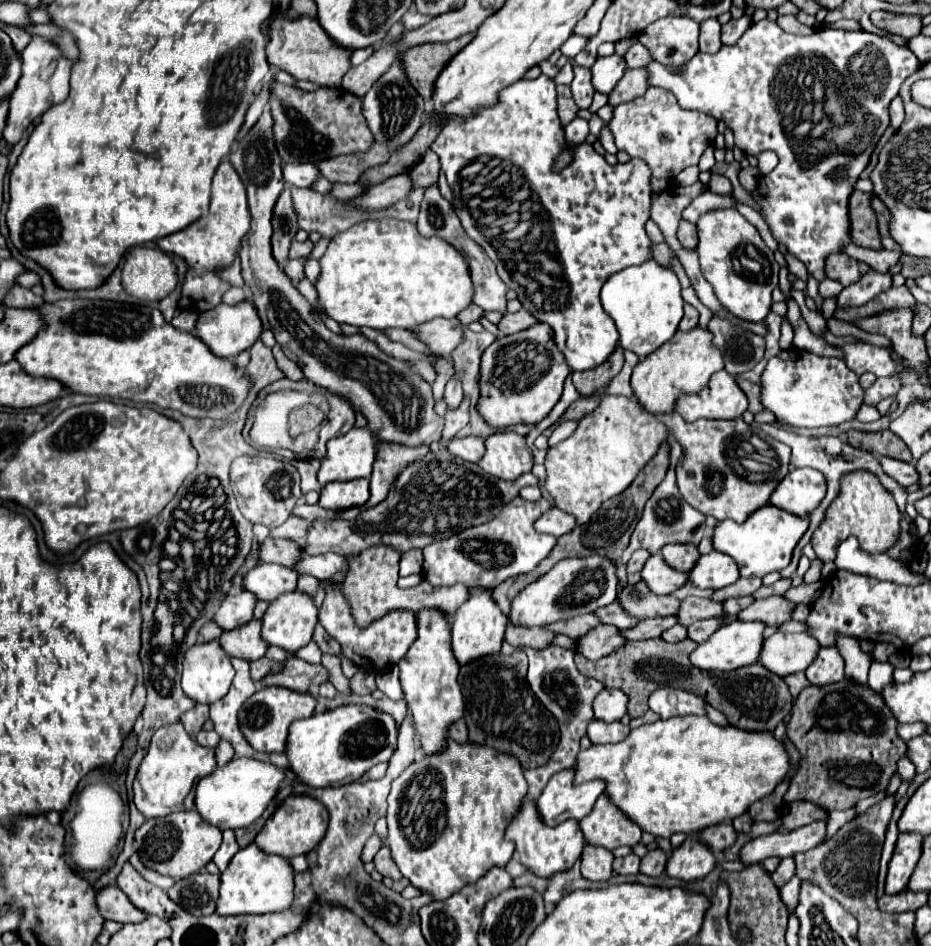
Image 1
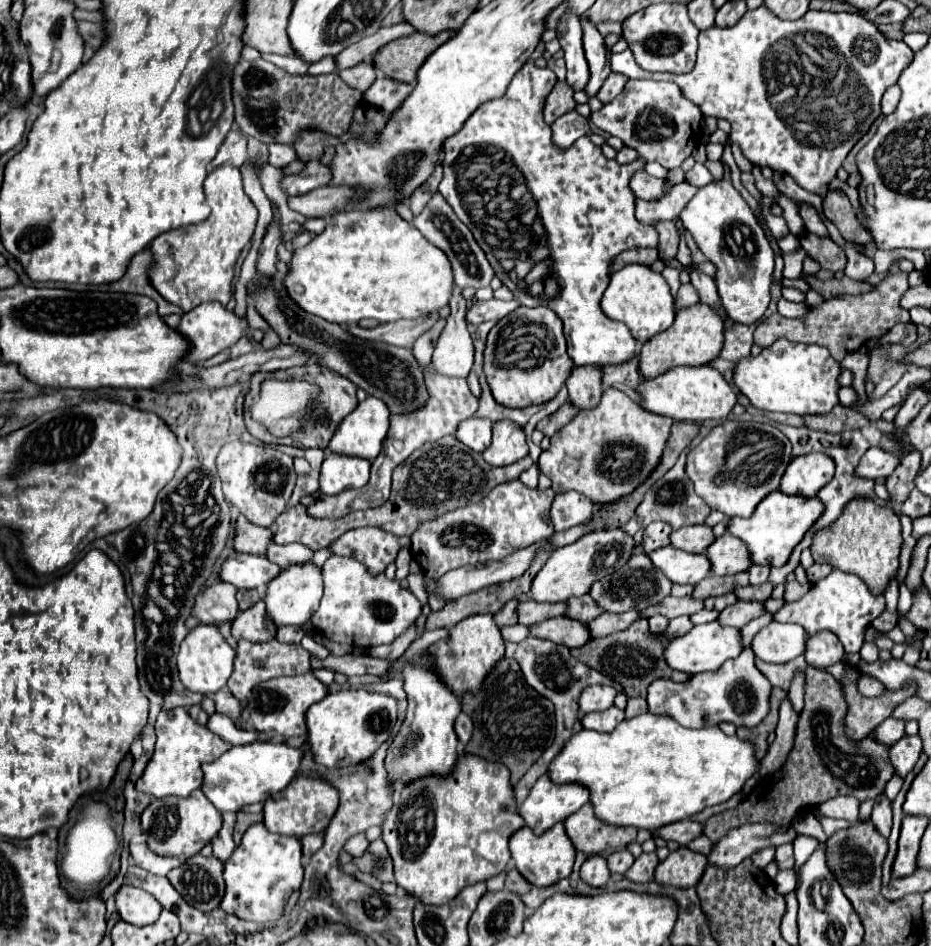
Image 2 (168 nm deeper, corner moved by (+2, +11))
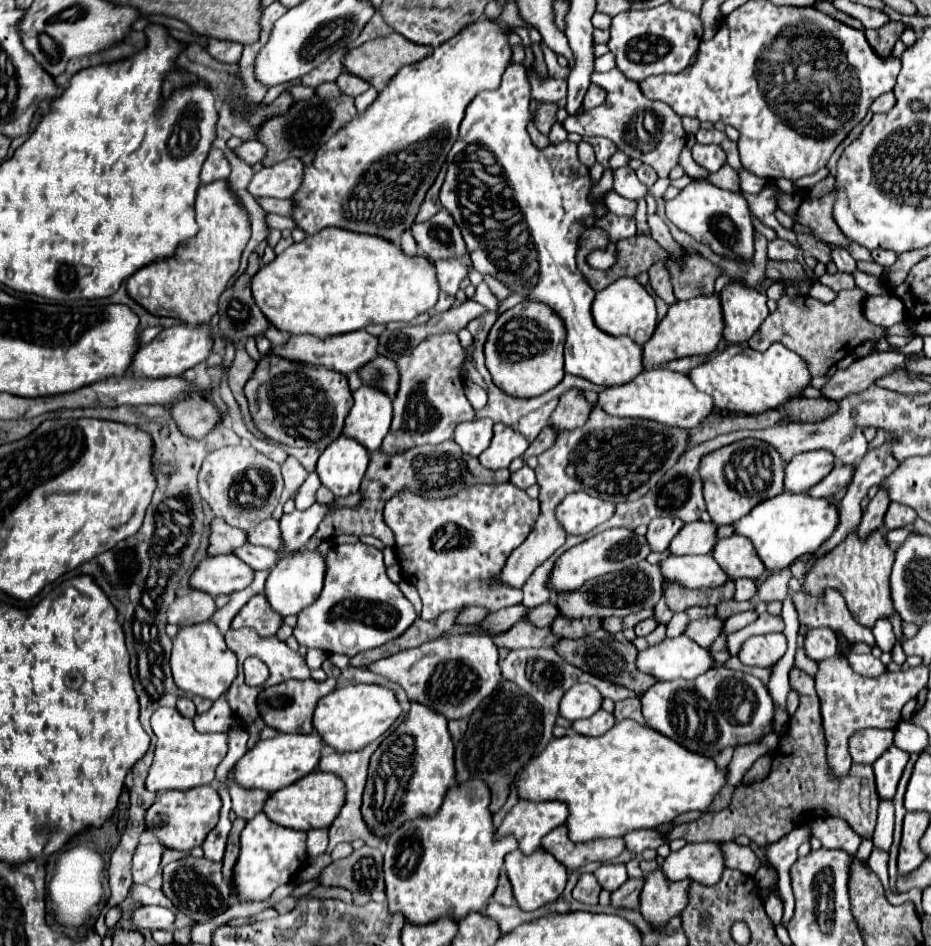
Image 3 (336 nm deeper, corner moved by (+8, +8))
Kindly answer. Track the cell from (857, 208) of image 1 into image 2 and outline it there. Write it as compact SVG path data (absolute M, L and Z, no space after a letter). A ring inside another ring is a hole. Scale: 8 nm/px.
M833 189L827 193L827 197L823 199L823 211L825 211L825 217L837 225L845 241L861 243L861 245L873 243L871 233L855 217L851 201L843 189Z

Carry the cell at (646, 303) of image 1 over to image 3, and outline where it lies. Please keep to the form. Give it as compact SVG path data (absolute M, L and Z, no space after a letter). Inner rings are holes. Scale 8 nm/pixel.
M619 278L617 282L609 284L605 290L595 294L593 306L593 320L601 330L609 336L629 336L633 342L643 346L647 338L655 332L657 326L657 310L655 302L649 292L635 280L635 278Z

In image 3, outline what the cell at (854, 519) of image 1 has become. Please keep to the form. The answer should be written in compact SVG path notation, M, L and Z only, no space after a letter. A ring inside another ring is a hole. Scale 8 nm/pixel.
M881 530L873 532L867 542L861 542L859 536L853 532L847 536L845 542L835 546L829 554L817 560L817 564L809 570L805 582L803 582L803 592L809 596L823 596L827 588L835 588L843 598L845 604L851 612L851 616L867 628L873 628L877 620L881 618L891 618L895 614L893 602L891 602L891 590L889 590L889 574L893 566L895 554L889 550L889 544L885 542L885 536Z

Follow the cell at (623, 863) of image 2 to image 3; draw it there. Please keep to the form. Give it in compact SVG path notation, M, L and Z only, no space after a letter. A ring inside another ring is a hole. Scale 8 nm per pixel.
M601 864L595 870L595 878L603 890L615 892L627 880L627 870L623 864Z

